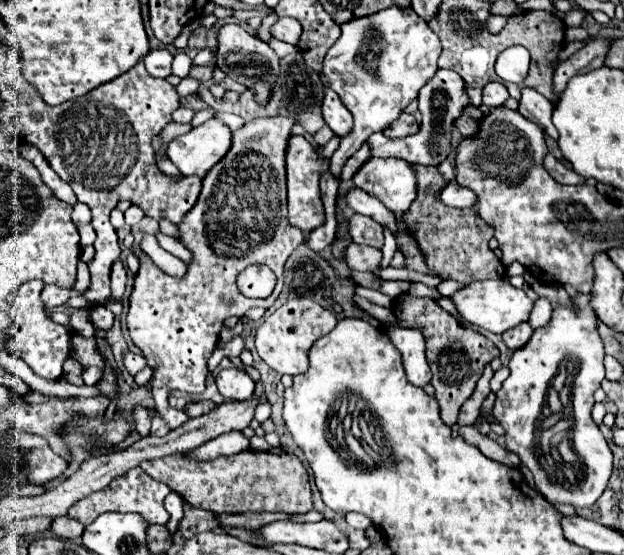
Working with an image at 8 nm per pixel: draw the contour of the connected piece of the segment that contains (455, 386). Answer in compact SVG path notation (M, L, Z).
M408 293L400 295L394 299L394 313L400 317L402 327L406 327L406 323L410 327L422 327L422 333L426 337L426 357L432 369L432 385L442 409L442 421L450 427L456 425L460 407L472 395L476 381L484 371L484 365L498 355L496 345L484 335L462 327L430 297L410 297Z

